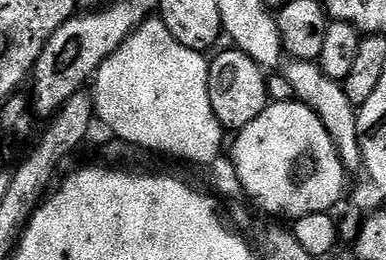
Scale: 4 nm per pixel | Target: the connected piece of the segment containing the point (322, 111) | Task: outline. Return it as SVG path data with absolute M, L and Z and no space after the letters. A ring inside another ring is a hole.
M286 60L282 66L282 74L290 85L290 90L297 101L302 102L308 108L312 108L320 116L321 122L336 144L342 166L348 172L359 171L362 167L362 149L359 144L357 111L352 100L348 100L348 92L344 92L341 82L336 82L324 76L324 72L318 67L317 61L300 62Z

